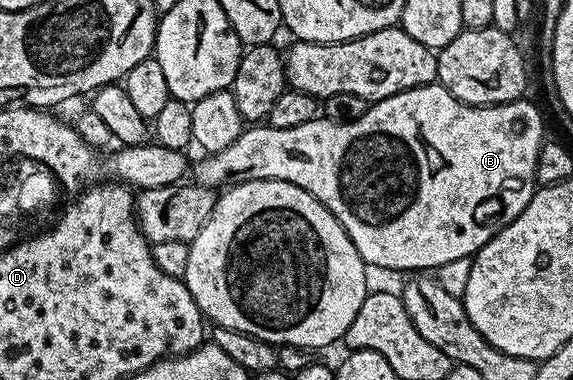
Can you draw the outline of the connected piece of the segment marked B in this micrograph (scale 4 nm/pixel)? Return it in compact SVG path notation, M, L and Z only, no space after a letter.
M433 82L423 84L421 88L411 88L405 92L387 96L369 103L367 107L368 109L361 116L356 116L353 120L340 121L317 118L306 122L303 126L290 126L289 128L245 127L240 136L234 138L234 142L230 142L230 146L226 146L226 150L205 155L200 158L204 160L198 161L197 164L195 161L195 183L204 184L207 188L219 189L220 184L231 186L245 180L290 182L294 186L306 190L314 198L318 198L318 202L322 202L322 206L326 206L326 210L330 210L330 214L334 214L334 218L338 218L342 230L346 230L350 242L354 242L354 246L365 265L371 266L373 269L375 269L374 267L389 268L392 272L404 272L403 274L416 274L421 270L435 270L441 268L446 262L454 262L454 258L475 256L477 250L486 246L486 242L490 242L490 238L494 235L493 228L476 226L476 211L479 210L480 206L495 195L500 196L504 193L512 195L512 200L516 203L515 207L521 209L528 205L530 198L536 193L538 187L536 167L540 157L540 147L544 144L546 133L544 133L543 114L528 101L528 98L511 100L509 104L489 104L487 106L464 104L458 98L451 96L439 83Z

